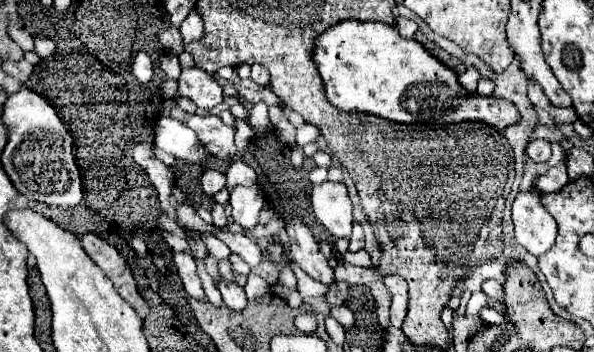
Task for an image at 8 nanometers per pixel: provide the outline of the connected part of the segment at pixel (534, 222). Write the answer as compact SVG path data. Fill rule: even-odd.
M519 192L511 210L517 242L533 256L545 254L557 238L557 224L541 206L539 196L533 192Z

